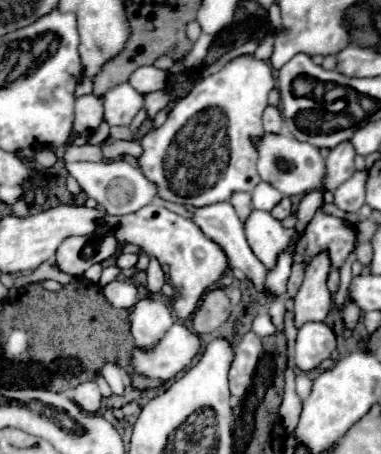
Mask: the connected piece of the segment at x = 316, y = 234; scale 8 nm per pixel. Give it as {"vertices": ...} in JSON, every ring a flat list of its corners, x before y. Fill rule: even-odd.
{"vertices":[[322,210,314,216,314,220,308,224,304,236,300,238,296,246,296,258,292,266,292,276,288,280,288,296,296,296,306,262,316,256,322,250,330,252,332,268,340,268,344,260,348,258,350,250,354,246,354,228,348,226,344,220,326,216]]}

